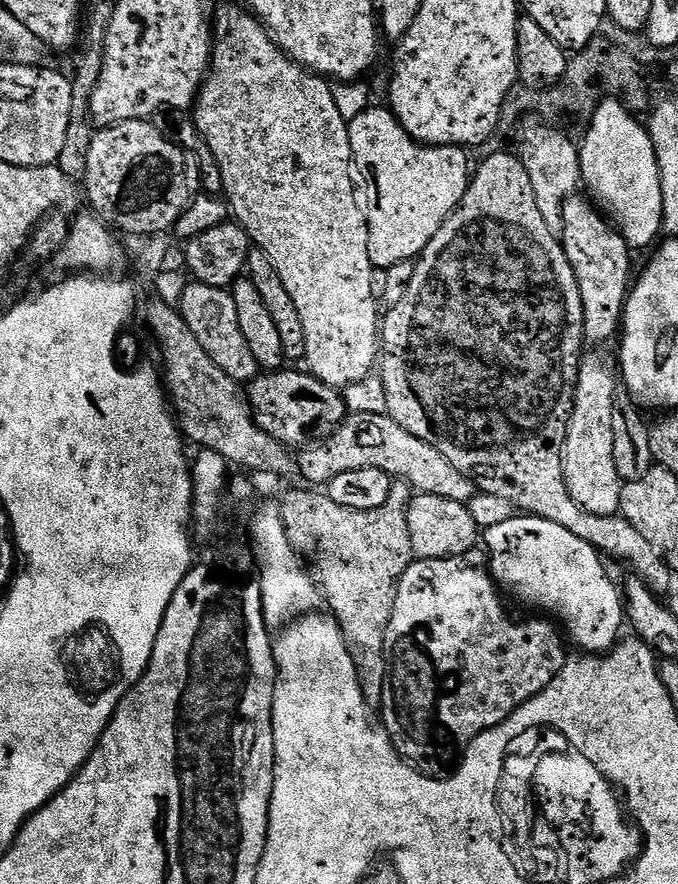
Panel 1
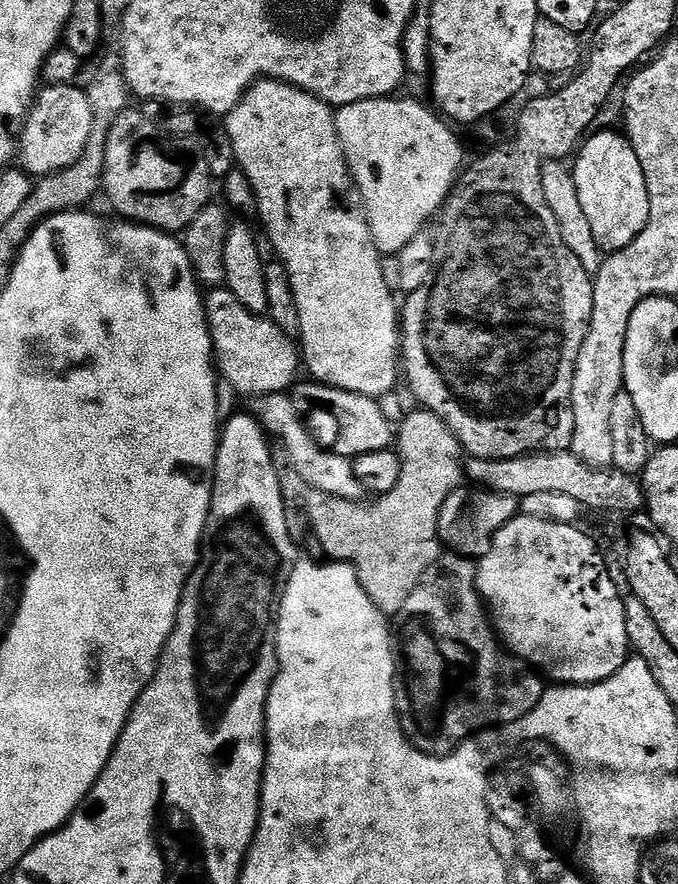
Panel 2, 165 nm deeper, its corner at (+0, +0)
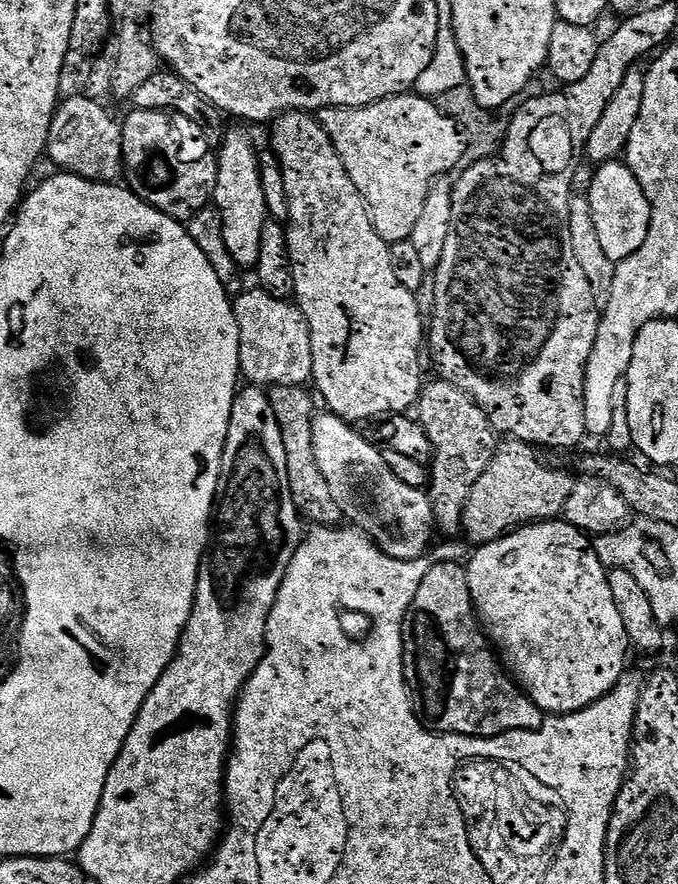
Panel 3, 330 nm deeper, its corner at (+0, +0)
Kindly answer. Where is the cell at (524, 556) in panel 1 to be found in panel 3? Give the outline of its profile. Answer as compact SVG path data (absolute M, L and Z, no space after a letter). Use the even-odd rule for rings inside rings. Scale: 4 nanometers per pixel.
M557 518L545 520L538 524L529 524L508 533L507 536L500 537L498 540L479 545L475 549L476 553L473 554L472 561L467 561L466 564L472 604L476 608L476 615L489 641L498 649L499 659L505 669L511 673L525 694L545 714L577 712L594 702L598 702L603 696L611 692L613 686L620 683L626 672L624 663L628 660L628 652L630 653L626 626L622 626L622 617L618 615L618 606L614 606L614 594L610 594L610 582L604 563L601 562L599 555L593 551L593 548L593 541L585 533L578 531L574 526L565 524L563 519Z

